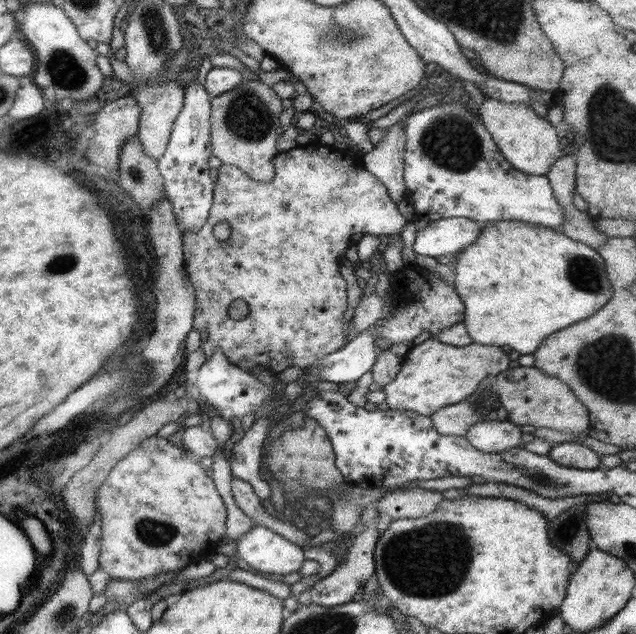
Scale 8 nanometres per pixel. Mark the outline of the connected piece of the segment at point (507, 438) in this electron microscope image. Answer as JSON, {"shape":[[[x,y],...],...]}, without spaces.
{"shape":[[[508,419],[482,421],[473,425],[465,438],[478,450],[486,453],[502,453],[521,445],[523,433],[520,426]]]}

